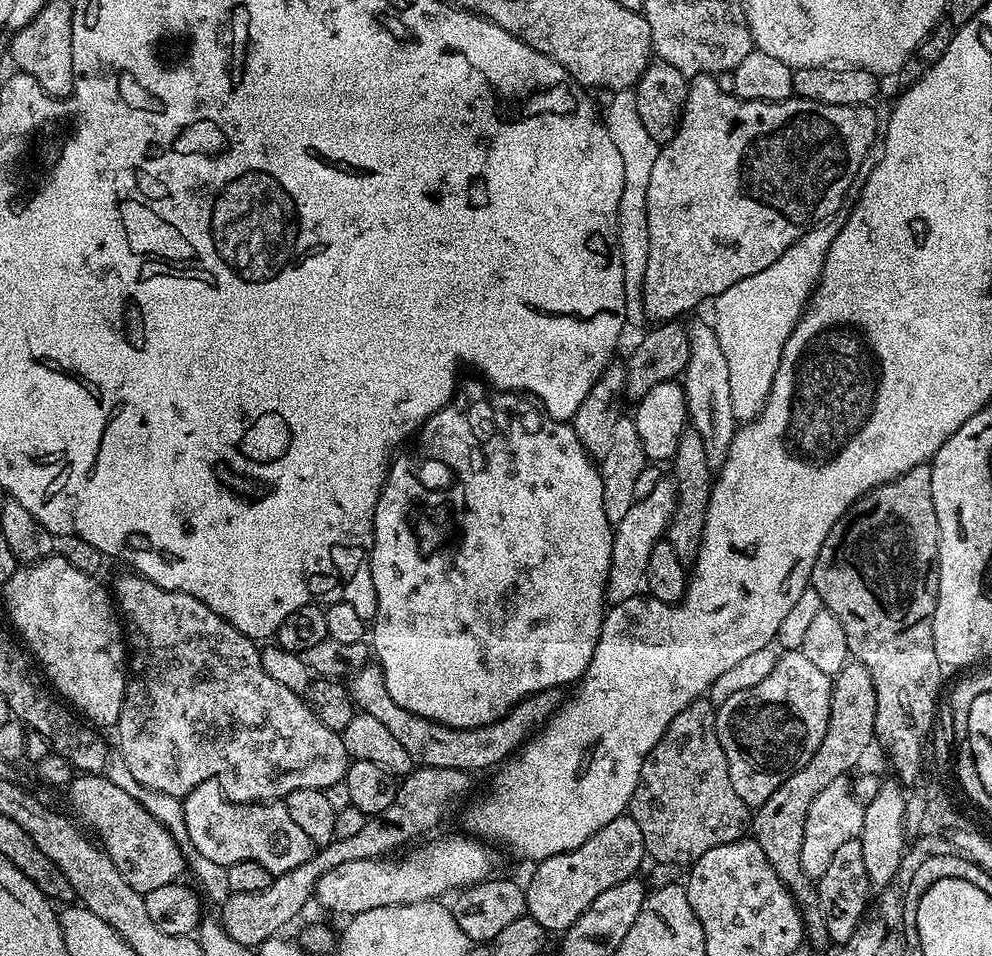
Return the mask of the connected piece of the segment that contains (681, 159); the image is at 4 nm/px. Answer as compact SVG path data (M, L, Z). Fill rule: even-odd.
M705 74L703 76L691 77L688 86L688 97L684 103L684 113L680 119L680 125L678 130L674 134L674 138L669 144L661 147L658 158L654 162L654 170L650 170L650 190L646 190L646 222L650 226L650 259L646 262L646 278L644 279L644 314L649 321L652 322L672 322L680 316L683 312L688 312L691 308L699 306L703 300L711 301L713 298L723 294L727 288L734 286L734 282L742 282L742 278L750 278L750 274L758 274L758 270L764 270L766 266L770 266L770 262L774 262L784 253L791 244L798 238L802 238L810 231L811 228L823 225L827 216L832 216L840 208L840 203L844 200L844 195L848 192L848 187L852 183L857 183L858 177L861 175L860 167L864 164L864 159L868 156L868 151L872 148L872 143L877 143L878 140L878 128L876 132L876 112L875 107L859 104L858 106L830 106L829 104L823 104L822 102L810 102L809 100L802 100L799 98L793 98L791 100L780 100L777 104L768 104L764 100L741 100L739 96L735 94L729 94L718 90L718 85L715 82L715 75Z

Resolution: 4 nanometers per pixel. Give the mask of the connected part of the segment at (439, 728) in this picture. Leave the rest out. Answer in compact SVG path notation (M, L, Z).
M369 662L361 672L351 677L350 691L352 703L357 709L368 712L370 718L378 718L378 722L383 722L389 728L390 734L394 734L394 738L402 742L406 754L410 754L417 765L425 768L453 768L469 774L476 774L479 768L492 770L503 764L509 756L524 747L525 740L548 723L548 717L562 703L559 691L537 692L535 696L527 696L494 722L483 724L480 728L462 729L435 724L433 720L427 720L424 716L398 706L398 702L390 698L382 670L375 662Z

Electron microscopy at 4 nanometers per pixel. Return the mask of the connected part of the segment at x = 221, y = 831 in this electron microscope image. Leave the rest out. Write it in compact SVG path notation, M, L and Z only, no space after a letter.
M207 780L194 786L194 790L190 790L190 794L183 797L182 807L184 825L188 831L187 843L193 844L191 847L198 854L202 854L202 858L210 858L210 862L227 866L234 862L253 860L258 862L258 866L266 866L266 870L279 874L294 870L294 866L302 866L307 860L312 859L314 845L287 812L284 802L236 804L225 798L223 790L216 785L215 780Z

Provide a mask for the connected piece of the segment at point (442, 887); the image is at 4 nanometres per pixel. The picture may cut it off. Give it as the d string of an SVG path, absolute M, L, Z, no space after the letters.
M448 836L445 840L436 840L410 853L401 864L392 860L396 858L342 862L342 866L334 866L334 870L327 871L316 880L315 903L332 912L345 912L345 917L351 918L378 906L422 904L425 900L444 898L451 888L470 888L489 879L493 872L492 852L488 849L491 847L469 836Z

